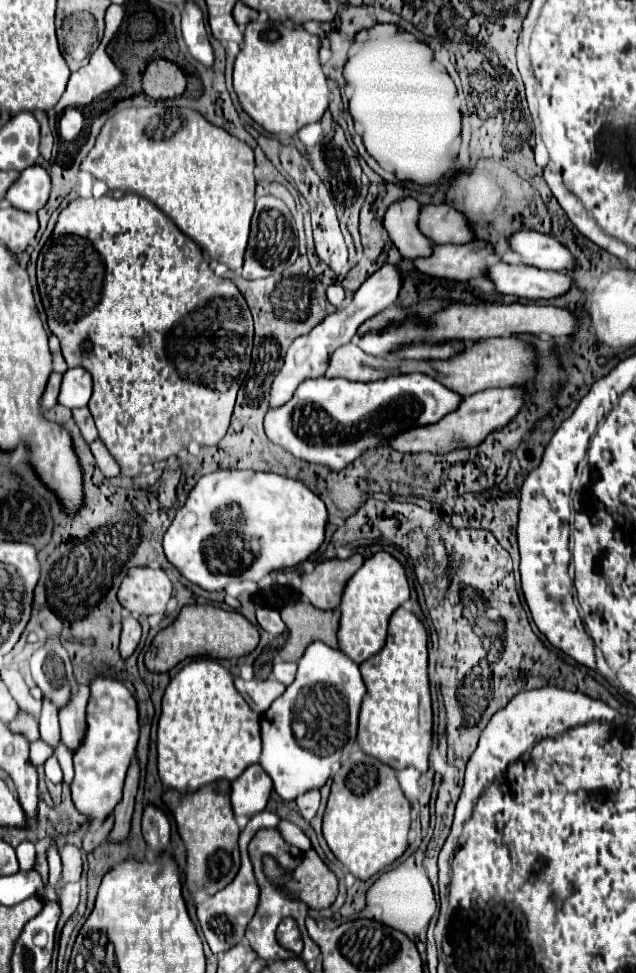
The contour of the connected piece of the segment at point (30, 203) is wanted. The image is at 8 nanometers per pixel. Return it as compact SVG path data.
M32 165L24 169L18 177L18 181L8 189L6 199L12 207L26 211L26 213L38 213L50 195L50 175L44 167Z

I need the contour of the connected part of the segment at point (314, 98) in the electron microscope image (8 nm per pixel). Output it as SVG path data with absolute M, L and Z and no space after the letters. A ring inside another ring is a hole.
M252 21L244 31L244 45L234 63L234 91L242 109L268 133L296 135L304 125L320 121L328 109L328 83L318 61L320 37L310 35L306 29L290 29L284 23Z

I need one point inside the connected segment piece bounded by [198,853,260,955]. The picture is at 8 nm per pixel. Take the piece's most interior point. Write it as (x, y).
(224, 916)

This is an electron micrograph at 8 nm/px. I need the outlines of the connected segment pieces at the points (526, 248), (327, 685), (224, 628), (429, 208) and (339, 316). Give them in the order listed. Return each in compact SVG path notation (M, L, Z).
M518 231L512 235L510 245L522 255L526 265L550 271L572 271L576 267L574 255L552 235L538 231Z
M314 641L304 657L298 661L298 675L292 685L272 703L272 707L262 715L262 759L260 765L270 773L274 789L284 801L294 801L298 795L310 789L320 789L328 777L334 761L342 757L342 751L348 743L356 743L358 731L358 713L360 703L366 693L364 681L360 677L358 665L350 661L340 649L332 649L322 641Z
M186 605L178 619L160 631L146 651L144 663L152 673L166 673L186 657L234 659L244 657L256 649L260 641L258 629L238 611L224 611L214 605Z
M426 205L420 211L420 227L436 243L470 243L474 239L472 225L466 215L452 205Z
M384 263L374 275L370 275L362 287L354 293L354 301L350 305L346 305L344 309L332 313L330 317L326 317L320 325L316 325L308 335L300 335L288 349L286 357L284 357L284 367L280 369L280 373L276 375L274 383L272 383L272 389L270 389L270 407L280 407L284 405L286 401L292 399L296 387L306 381L306 379L316 379L316 377L322 377L326 367L328 367L328 361L330 361L330 355L344 343L348 343L354 335L356 335L356 329L370 317L374 317L376 313L392 307L398 299L398 293L402 289L402 271L398 265L392 265L392 263Z

